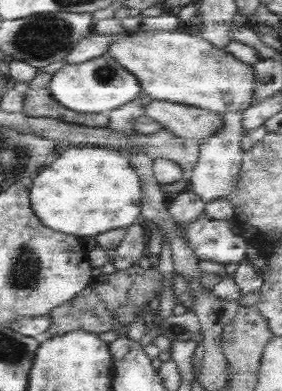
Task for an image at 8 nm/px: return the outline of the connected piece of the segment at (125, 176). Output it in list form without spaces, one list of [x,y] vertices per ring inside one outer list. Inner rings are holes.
[[[69,145],[55,163],[51,163],[47,169],[42,169],[39,175],[32,178],[30,207],[45,228],[73,235],[77,239],[80,236],[95,238],[103,231],[129,227],[140,222],[141,191],[140,177],[127,155],[99,146]]]

